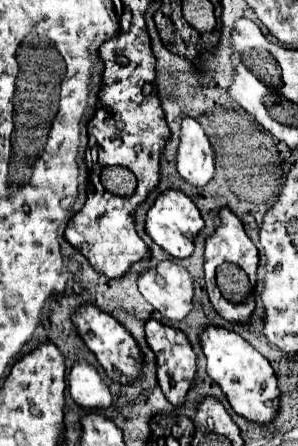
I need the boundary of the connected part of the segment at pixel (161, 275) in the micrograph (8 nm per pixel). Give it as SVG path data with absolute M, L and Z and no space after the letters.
M161 262L137 280L143 298L167 320L183 320L193 310L195 282L177 262Z

